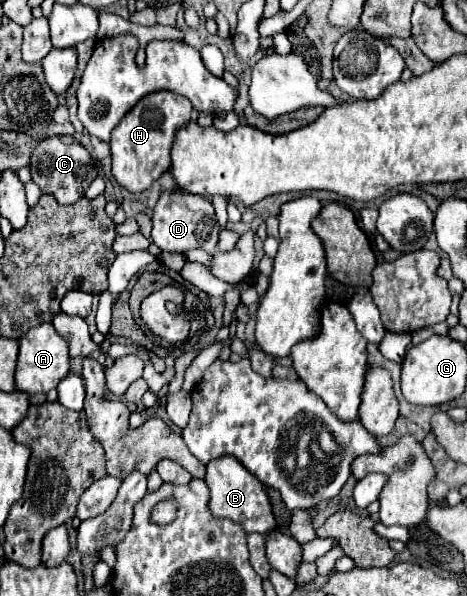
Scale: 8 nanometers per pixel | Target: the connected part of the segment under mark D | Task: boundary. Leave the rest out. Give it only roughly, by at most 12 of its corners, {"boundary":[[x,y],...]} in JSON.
{"boundary":[[163,191],[151,219],[161,251],[213,253],[221,227],[207,197]]}

